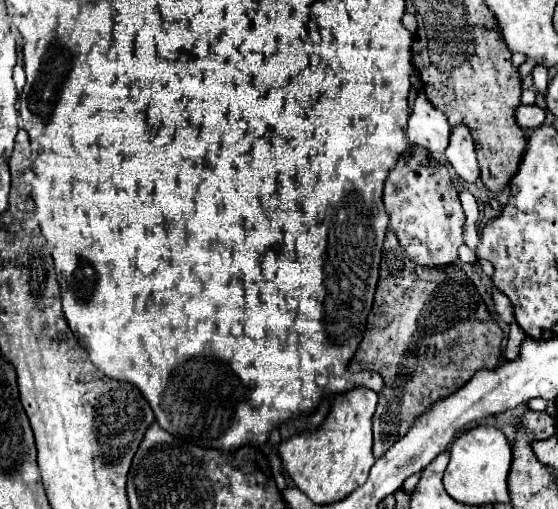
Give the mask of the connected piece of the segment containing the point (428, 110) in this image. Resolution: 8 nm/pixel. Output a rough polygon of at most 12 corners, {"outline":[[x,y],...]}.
{"outline":[[424,90],[408,122],[408,142],[444,152],[450,124]]}

